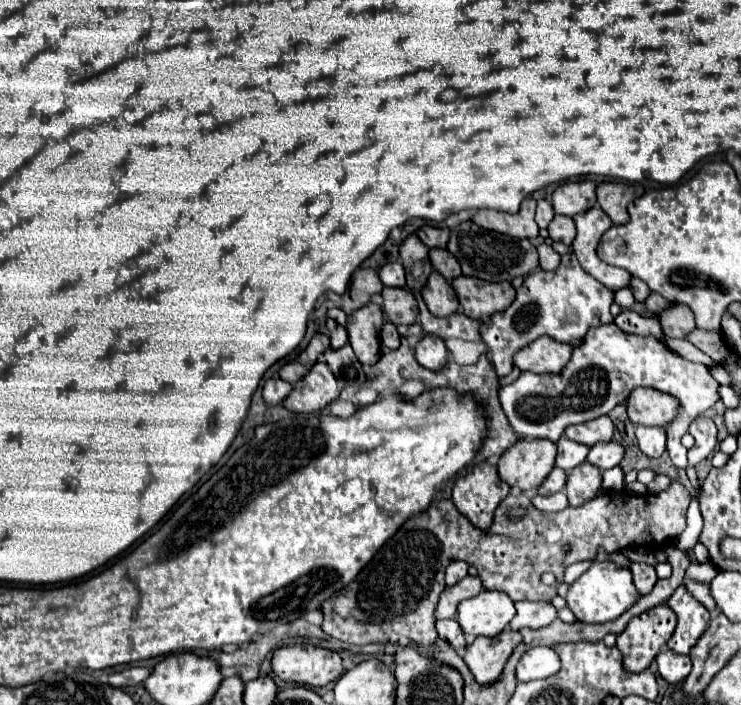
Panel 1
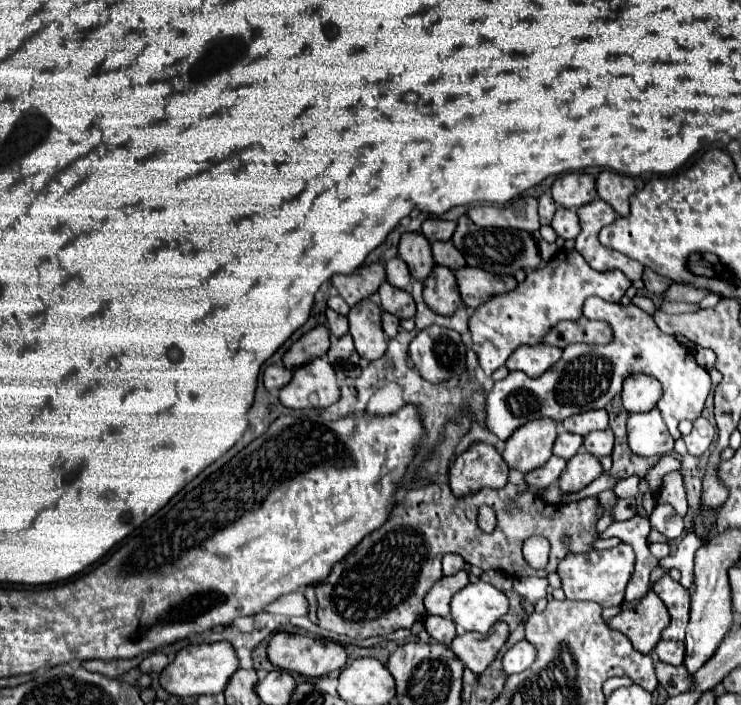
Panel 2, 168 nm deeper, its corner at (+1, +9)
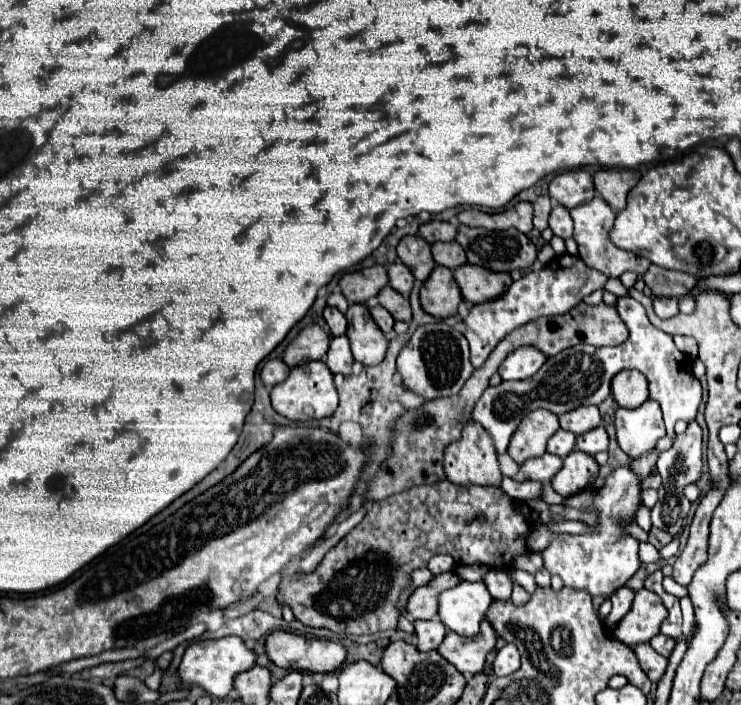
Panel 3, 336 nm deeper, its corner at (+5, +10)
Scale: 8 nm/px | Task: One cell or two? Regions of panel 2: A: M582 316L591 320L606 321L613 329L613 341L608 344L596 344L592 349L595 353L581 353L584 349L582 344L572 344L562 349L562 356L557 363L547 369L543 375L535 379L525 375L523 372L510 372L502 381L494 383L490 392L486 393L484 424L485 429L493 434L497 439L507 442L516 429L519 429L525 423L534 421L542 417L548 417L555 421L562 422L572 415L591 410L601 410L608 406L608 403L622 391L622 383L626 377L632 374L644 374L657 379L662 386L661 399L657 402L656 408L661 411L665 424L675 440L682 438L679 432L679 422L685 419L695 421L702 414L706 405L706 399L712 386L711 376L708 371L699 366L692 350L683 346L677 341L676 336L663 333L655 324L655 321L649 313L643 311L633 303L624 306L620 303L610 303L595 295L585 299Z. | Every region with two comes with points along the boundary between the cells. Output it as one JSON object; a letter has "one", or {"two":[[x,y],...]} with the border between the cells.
{"A":"one"}

